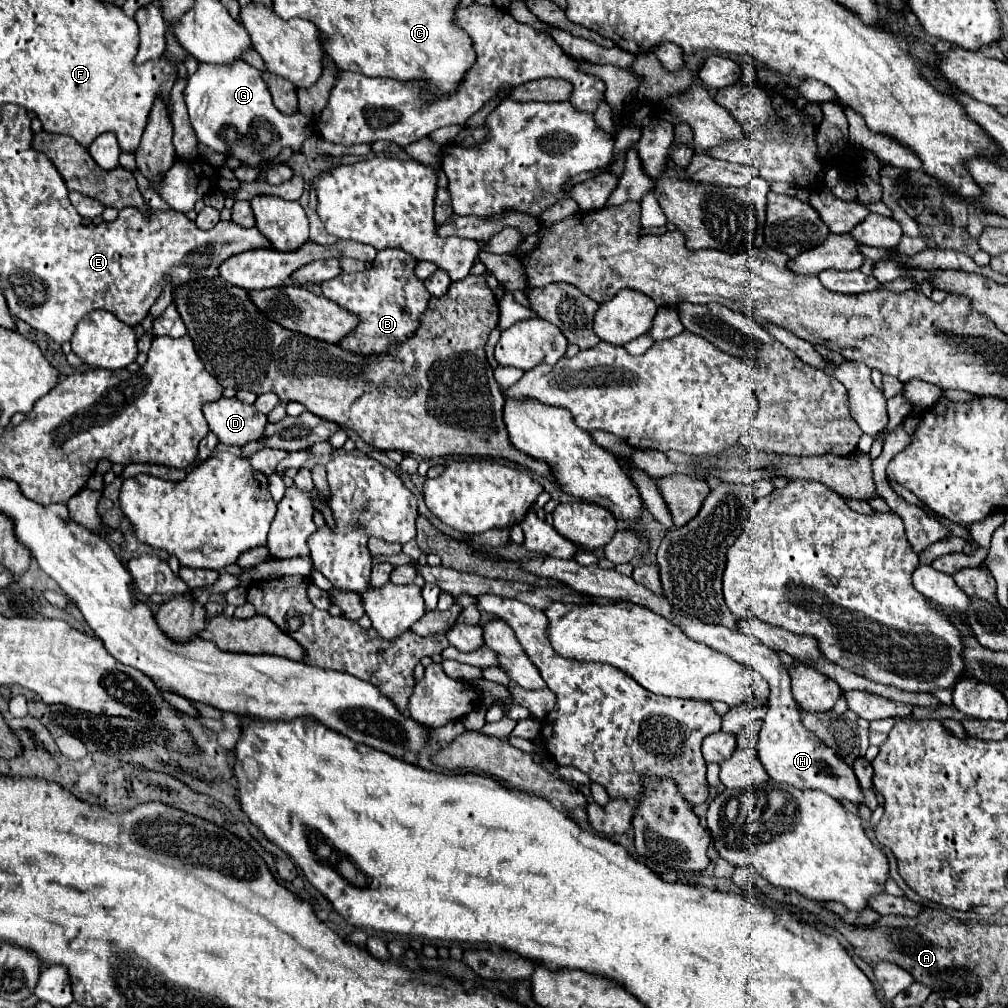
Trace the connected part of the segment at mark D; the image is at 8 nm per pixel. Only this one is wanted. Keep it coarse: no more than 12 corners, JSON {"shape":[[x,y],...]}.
{"shape":[[235,397],[203,413],[219,443],[241,449],[267,439],[267,417]]}

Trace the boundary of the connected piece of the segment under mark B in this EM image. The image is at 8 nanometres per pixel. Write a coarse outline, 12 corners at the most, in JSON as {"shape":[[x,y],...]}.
{"shape":[[379,251],[367,273],[321,285],[359,317],[337,343],[385,355],[417,331],[431,295],[415,257]]}

